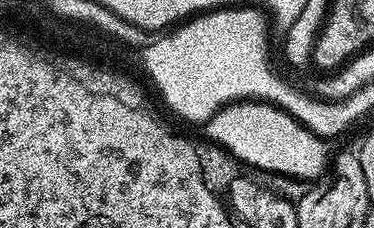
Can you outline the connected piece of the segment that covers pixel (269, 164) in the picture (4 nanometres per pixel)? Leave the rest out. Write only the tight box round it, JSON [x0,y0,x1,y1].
[202,100,332,181]

